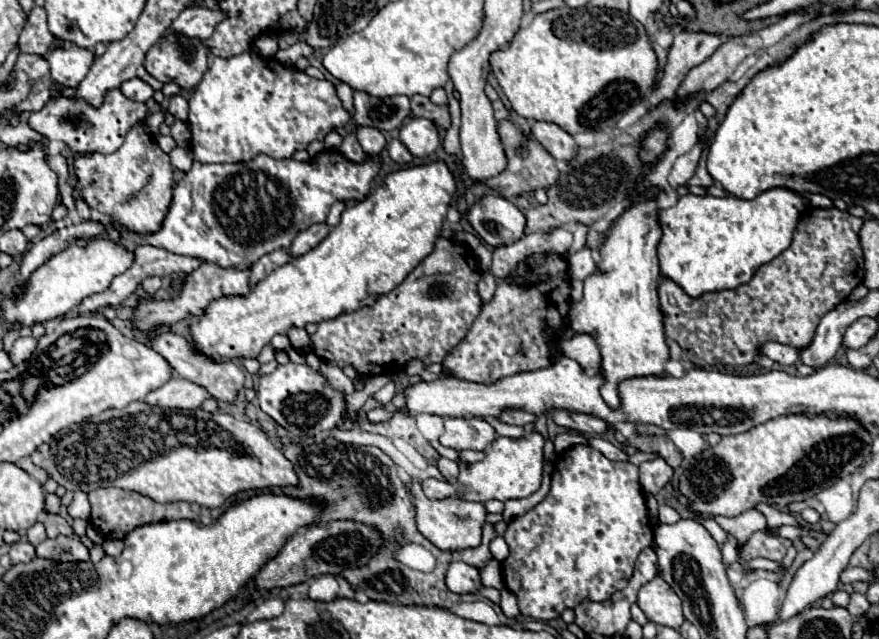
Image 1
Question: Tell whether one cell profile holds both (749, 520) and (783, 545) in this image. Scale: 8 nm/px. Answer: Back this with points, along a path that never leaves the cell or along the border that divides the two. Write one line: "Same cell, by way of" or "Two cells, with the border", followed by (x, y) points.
Two cells, with the border (739, 546), (744, 545), (744, 543), (748, 541), (748, 539), (756, 531), (763, 531), (765, 528), (767, 528)

